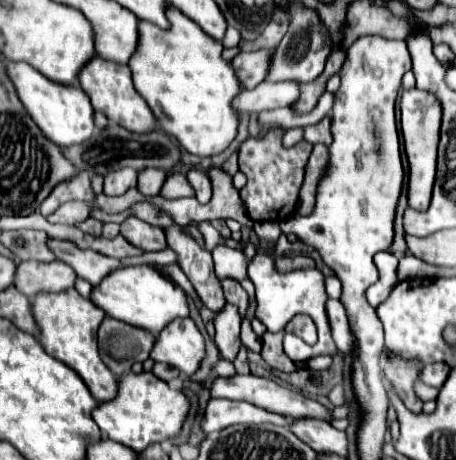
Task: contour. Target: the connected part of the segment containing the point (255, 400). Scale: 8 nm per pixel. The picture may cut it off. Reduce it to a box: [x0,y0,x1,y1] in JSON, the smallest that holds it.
[211,375,333,423]

